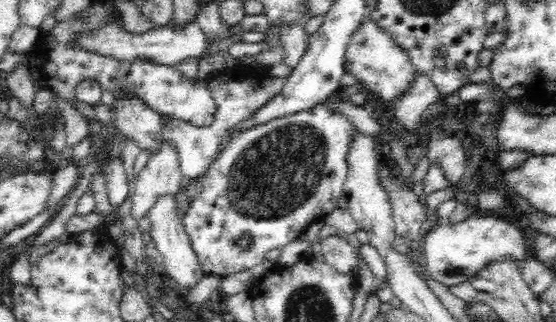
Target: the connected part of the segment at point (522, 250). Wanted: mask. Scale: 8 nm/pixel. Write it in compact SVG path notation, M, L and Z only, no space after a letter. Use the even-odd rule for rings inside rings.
M470 215L461 223L449 222L445 225L437 222L423 235L423 255L425 255L425 261L427 261L427 271L429 271L429 275L431 275L437 283L443 283L443 285L447 287L465 283L477 273L479 268L483 267L485 263L489 263L489 261L505 258L506 256L513 256L520 266L526 258L529 258L528 251L526 251L524 235L518 226L514 227L511 223L504 222L497 217L481 216L479 218L476 215Z

